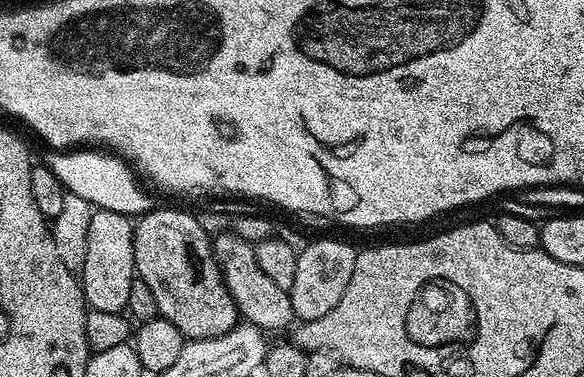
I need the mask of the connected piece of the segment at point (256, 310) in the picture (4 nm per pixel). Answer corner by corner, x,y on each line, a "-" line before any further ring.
226,231
226,233
219,234
218,237
216,234
212,238
212,243
213,256
217,258
217,264
221,266
221,277
225,281
227,291
231,291
231,299
235,299
238,314
248,324
262,331
285,328
288,330
295,321
289,290
278,287
263,272
263,267
259,267
254,242
244,241
236,233

